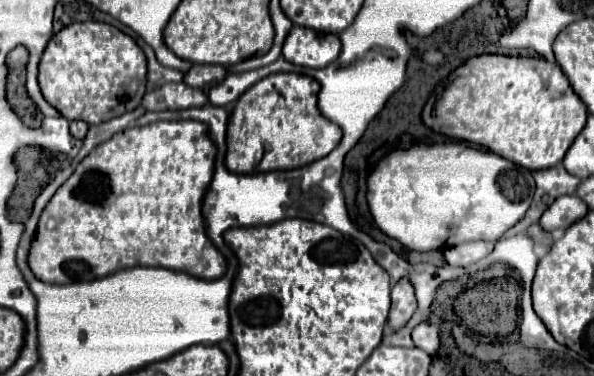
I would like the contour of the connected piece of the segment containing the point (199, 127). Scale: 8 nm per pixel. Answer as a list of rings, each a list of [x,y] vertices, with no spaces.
[[[157,121],[147,127],[129,127],[97,145],[41,213],[29,251],[29,267],[35,277],[49,283],[93,281],[125,267],[153,263],[201,279],[221,277],[227,261],[211,245],[201,215],[203,195],[215,173],[215,155],[217,145],[213,145],[209,127],[201,121]]]

